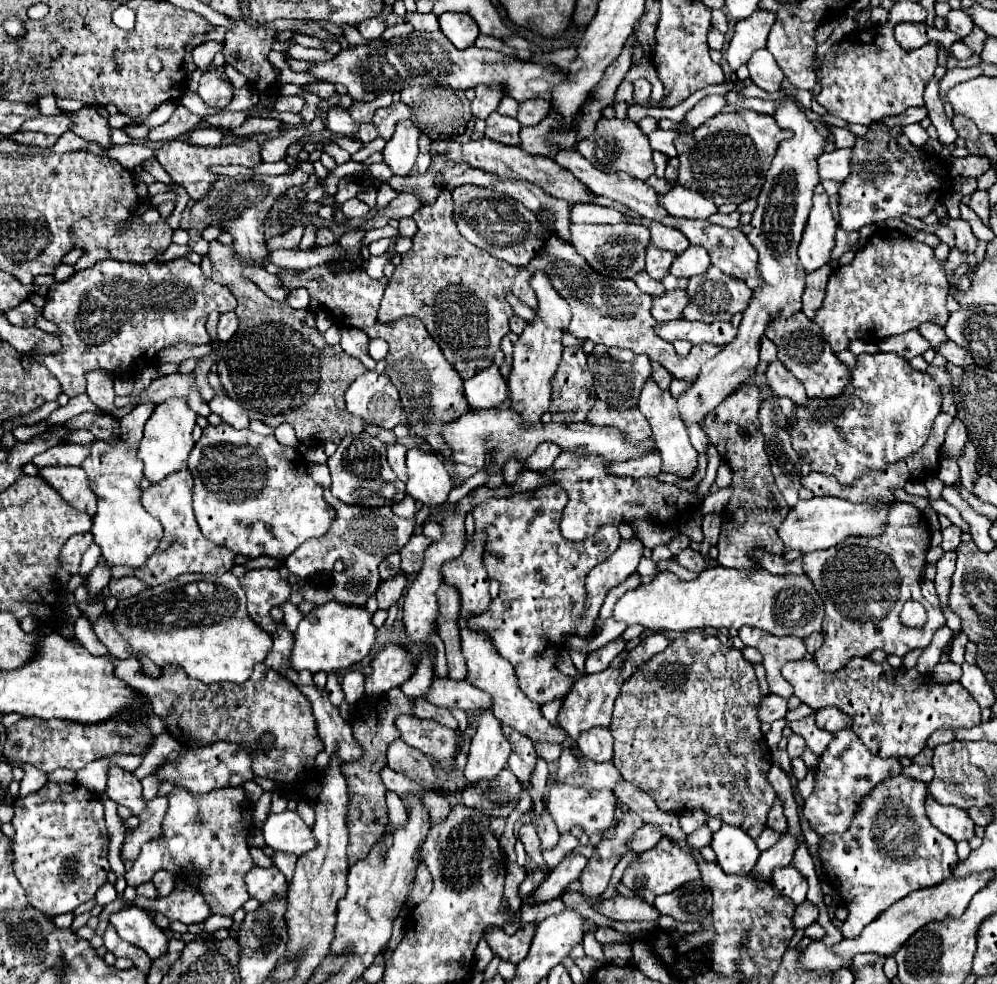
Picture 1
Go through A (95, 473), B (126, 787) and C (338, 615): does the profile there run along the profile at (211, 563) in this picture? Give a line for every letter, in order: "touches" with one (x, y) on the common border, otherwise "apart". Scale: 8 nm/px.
A: touches (158, 521)
B: apart
C: apart

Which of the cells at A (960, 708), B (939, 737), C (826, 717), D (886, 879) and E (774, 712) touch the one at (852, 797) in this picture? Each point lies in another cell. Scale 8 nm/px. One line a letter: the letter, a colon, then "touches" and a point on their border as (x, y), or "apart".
A: touches (871, 750)
B: apart
C: touches (843, 729)
D: touches (858, 806)
E: apart

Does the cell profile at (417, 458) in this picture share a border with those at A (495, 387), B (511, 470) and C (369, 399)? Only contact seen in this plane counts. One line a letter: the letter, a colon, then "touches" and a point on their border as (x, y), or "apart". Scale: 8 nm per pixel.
A: apart
B: apart
C: apart

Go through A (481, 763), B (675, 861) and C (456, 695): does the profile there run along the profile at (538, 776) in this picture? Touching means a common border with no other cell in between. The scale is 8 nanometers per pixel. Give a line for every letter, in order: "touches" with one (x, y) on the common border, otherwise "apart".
A: apart
B: apart
C: apart

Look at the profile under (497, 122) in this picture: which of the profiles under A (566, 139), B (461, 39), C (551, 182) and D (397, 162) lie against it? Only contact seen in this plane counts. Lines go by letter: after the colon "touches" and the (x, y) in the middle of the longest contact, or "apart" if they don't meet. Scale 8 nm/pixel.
A: touches (519, 137)
B: apart
C: touches (501, 143)
D: apart

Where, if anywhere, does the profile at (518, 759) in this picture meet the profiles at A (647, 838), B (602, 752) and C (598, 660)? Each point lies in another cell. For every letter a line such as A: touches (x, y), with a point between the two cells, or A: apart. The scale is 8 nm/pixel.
A: apart
B: apart
C: apart

